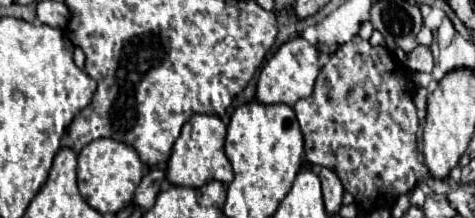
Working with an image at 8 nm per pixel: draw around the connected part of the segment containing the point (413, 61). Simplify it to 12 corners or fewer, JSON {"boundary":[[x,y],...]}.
{"boundary":[[415,47],[407,53],[407,65],[413,71],[431,73],[431,49]]}

